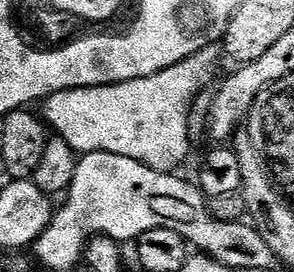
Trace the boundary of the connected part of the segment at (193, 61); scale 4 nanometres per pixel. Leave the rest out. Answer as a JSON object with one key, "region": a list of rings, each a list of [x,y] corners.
{"region":[[[213,44],[154,76],[126,80],[113,86],[87,86],[58,92],[54,95],[54,103],[61,120],[68,122],[66,137],[70,148],[80,156],[95,150],[126,156],[163,174],[179,171],[179,166],[188,158],[184,121],[188,118],[190,104],[219,58],[222,58],[221,47]]]}

